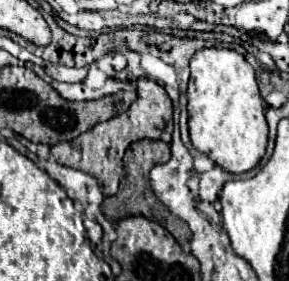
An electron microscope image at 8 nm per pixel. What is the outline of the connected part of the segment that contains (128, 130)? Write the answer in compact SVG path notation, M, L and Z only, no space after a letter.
M148 77L138 79L138 99L130 105L130 109L122 115L112 117L110 121L104 121L96 127L92 127L88 133L82 133L76 137L76 141L70 143L58 143L52 147L52 155L60 165L68 165L74 169L80 169L84 173L90 173L100 181L104 195L116 195L120 179L122 179L122 157L124 151L140 139L160 139L166 123L172 119L172 101L166 95L164 87L160 87L156 81Z

